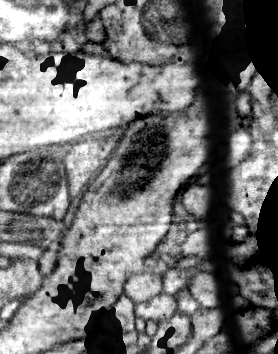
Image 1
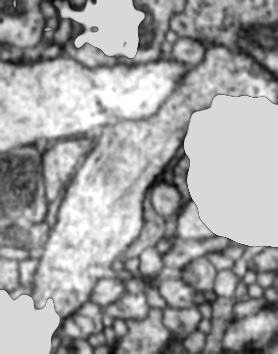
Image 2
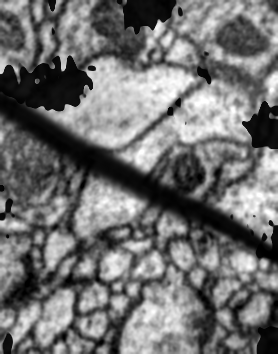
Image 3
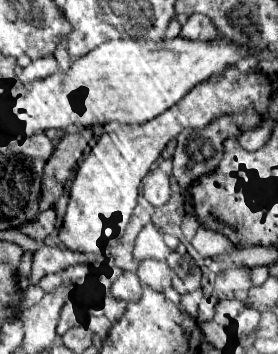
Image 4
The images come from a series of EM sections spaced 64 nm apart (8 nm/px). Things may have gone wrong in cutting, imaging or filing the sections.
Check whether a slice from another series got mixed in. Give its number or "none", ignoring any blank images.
none

